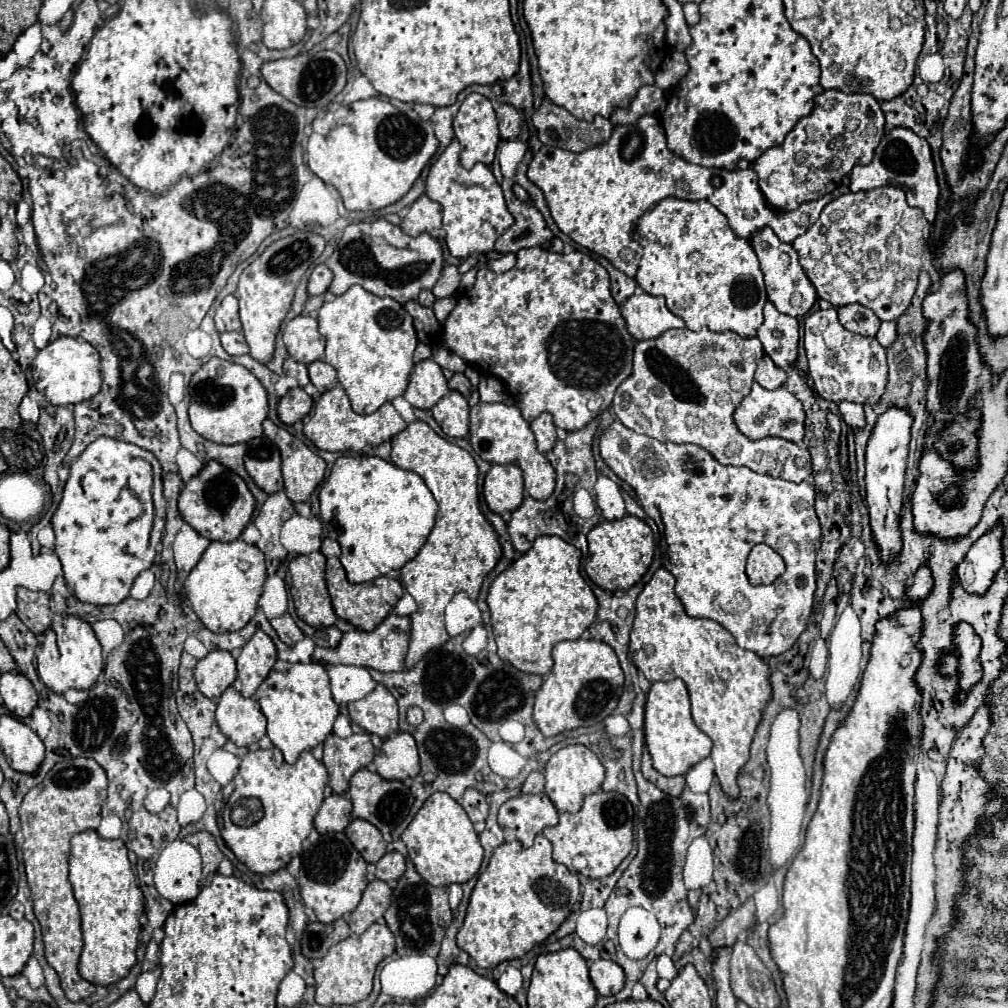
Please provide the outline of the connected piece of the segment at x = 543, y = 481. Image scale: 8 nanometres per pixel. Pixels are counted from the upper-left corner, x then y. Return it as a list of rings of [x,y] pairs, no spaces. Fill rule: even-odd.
[[[479,401],[475,407],[471,407],[471,435],[469,435],[473,451],[489,463],[513,463],[523,471],[525,479],[525,491],[529,497],[543,501],[547,499],[555,489],[555,469],[551,469],[551,463],[545,459],[543,453],[537,451],[535,435],[529,427],[529,423],[521,417],[519,409],[515,405],[505,403],[483,403]]]

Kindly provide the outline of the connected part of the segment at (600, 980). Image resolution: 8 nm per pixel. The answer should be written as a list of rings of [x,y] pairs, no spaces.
[[[593,961],[589,965],[589,977],[599,995],[615,995],[625,985],[623,969],[615,961]]]

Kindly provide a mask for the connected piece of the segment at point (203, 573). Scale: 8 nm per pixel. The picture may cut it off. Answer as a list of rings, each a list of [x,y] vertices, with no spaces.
[[[241,539],[231,543],[213,541],[205,549],[201,561],[187,575],[183,587],[193,611],[203,621],[203,625],[213,633],[227,633],[243,629],[255,615],[265,579],[265,557],[255,545],[247,545]]]

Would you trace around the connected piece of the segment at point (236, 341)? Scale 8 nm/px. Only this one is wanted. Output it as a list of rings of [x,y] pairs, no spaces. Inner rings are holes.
[[[241,331],[223,333],[221,335],[221,343],[223,343],[223,349],[229,355],[245,355],[245,353],[249,353],[249,345],[245,343],[245,337],[243,337]]]

